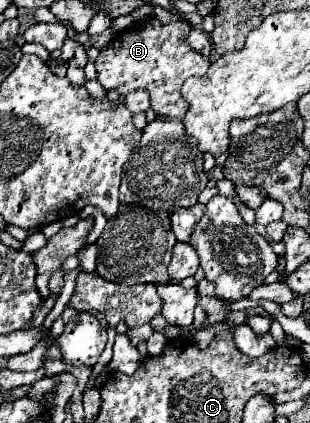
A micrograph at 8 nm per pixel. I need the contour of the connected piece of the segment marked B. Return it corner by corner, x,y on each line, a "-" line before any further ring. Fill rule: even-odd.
157,17
137,21
125,35
117,35
107,47
101,49
95,67
99,83
109,91
117,89
127,95
135,89
147,89
151,93
151,107
159,119
183,119
189,105
181,95
181,87
189,77
205,75
211,59
185,43
185,35
191,25
183,19
161,23

